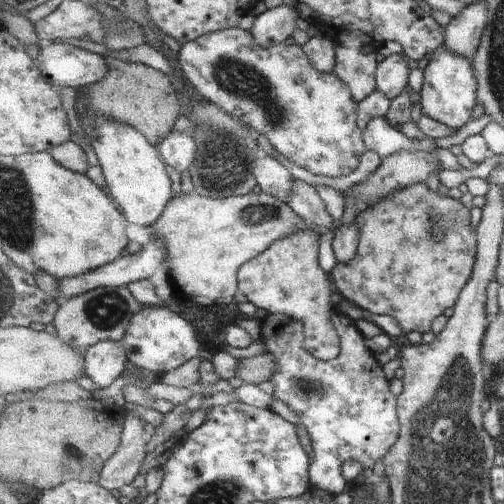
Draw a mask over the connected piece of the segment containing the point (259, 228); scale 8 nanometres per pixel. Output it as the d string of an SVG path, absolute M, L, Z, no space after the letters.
M255 192L239 197L227 199L213 199L194 193L175 197L169 206L165 208L161 220L151 227L152 235L161 236L167 240L169 246L169 270L168 281L172 284L175 292L181 297L196 300L203 297L213 303L232 301L235 294L239 294L240 284L238 273L243 264L249 263L258 255L264 254L273 244L293 236L301 230L313 232L317 238L321 234L321 225L311 224L305 218L298 216L287 204L278 200L275 196Z

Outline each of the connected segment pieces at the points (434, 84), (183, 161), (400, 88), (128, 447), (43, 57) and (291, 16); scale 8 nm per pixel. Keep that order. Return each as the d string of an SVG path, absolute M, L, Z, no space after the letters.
M445 44L437 48L424 72L424 83L420 90L422 114L449 126L463 128L471 121L471 110L477 105L477 78L473 70L473 60L451 52Z
M188 129L183 132L171 133L158 147L164 162L179 176L185 172L190 175L195 166L195 160L197 160L199 144L193 140L191 131L192 129Z
M408 56L385 57L378 64L376 71L377 88L389 100L399 98L407 87L409 87L409 64L407 64Z
M127 408L125 415L125 430L120 451L108 460L101 472L99 484L105 489L121 491L121 488L132 485L133 480L143 475L145 462L145 446L147 436L143 428L143 420Z
M45 43L34 55L34 59L43 76L47 77L57 88L71 87L79 90L86 85L101 83L109 74L106 57L66 43Z
M282 4L279 7L266 10L255 17L252 27L248 30L255 42L261 48L269 48L273 44L281 44L287 38L293 36L297 30L297 18L300 12L289 4Z

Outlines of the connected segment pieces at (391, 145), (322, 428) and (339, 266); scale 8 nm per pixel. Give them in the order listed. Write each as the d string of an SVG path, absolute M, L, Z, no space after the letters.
M371 118L368 126L362 130L365 146L368 150L379 154L381 158L393 156L397 152L431 152L437 150L437 138L424 138L422 140L409 139L399 130L389 126L386 118Z
M334 310L331 322L342 346L341 355L331 361L321 361L305 348L303 322L285 314L265 317L261 321L260 339L279 368L271 378L275 384L273 396L287 404L299 418L303 435L311 441L312 485L335 496L345 493L344 463L359 460L365 469L371 469L400 439L401 424L397 414L398 396L391 392L383 366L365 346L355 320Z
M417 182L385 196L377 206L362 210L357 215L357 224L361 230L361 242L357 254L347 264L336 262L329 272L334 280L335 289L360 309L372 315L393 316L403 332L408 336L417 332L431 332L431 324L447 308L457 305L461 292L475 272L479 238L477 229L471 227L470 208L449 194L441 195L431 190L427 182Z

